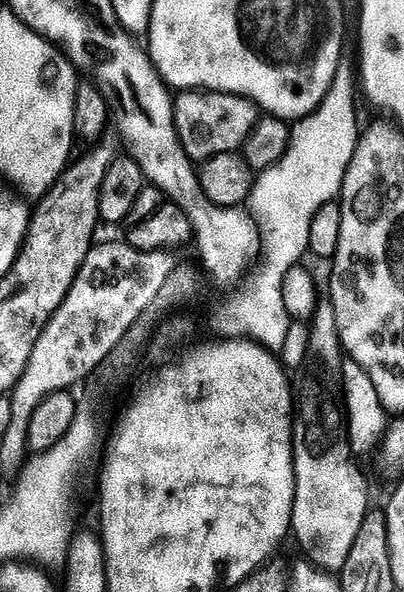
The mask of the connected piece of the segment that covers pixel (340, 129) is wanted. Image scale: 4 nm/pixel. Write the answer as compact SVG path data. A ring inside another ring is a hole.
M342 64L320 107L292 126L292 139L286 156L282 156L274 168L263 171L257 177L246 203L250 218L276 220L276 246L266 264L266 268L274 274L286 276L290 272L290 254L298 246L298 234L292 226L292 212L288 212L288 208L298 206L304 212L317 213L324 205L339 199L340 185L344 182L346 168L354 156L361 133L362 126L356 123L356 82L348 64Z

